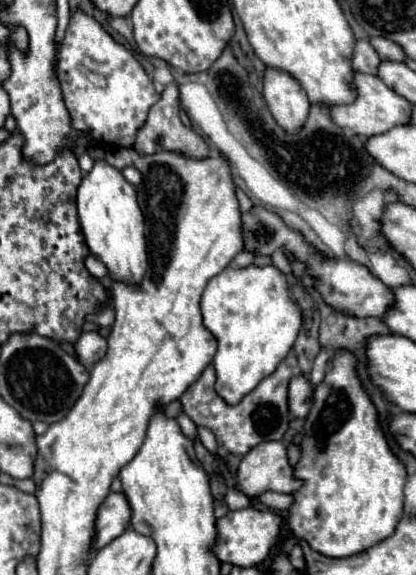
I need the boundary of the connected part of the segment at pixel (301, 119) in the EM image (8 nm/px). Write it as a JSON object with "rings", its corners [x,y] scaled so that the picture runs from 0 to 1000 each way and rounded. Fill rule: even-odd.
{"rings":[[[639,117],[630,162],[639,183],[659,207],[668,207],[673,221],[688,221],[692,231],[712,231],[736,214],[736,200],[745,190],[745,176],[726,148],[688,123]]]}

